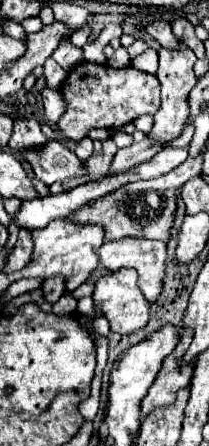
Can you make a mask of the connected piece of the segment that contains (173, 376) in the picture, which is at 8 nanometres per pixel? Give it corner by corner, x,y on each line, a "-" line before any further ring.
183,329
175,351
163,361
163,367
161,367
155,383
151,385
149,393
145,395
145,399
141,403
143,417
149,415
149,411
153,411
157,407
165,407
165,405
173,403
177,391
183,387
189,387
191,375
193,375
193,365
189,365
183,357
185,357
185,351
189,349
191,341
193,341
193,329

